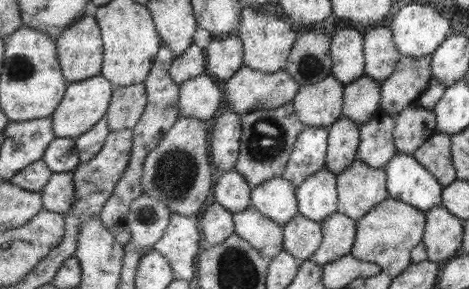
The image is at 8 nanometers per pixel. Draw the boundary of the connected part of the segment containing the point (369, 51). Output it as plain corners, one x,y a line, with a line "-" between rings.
374,27
365,32
364,54
366,55
366,74
377,81
387,80
402,59
394,41
392,28

